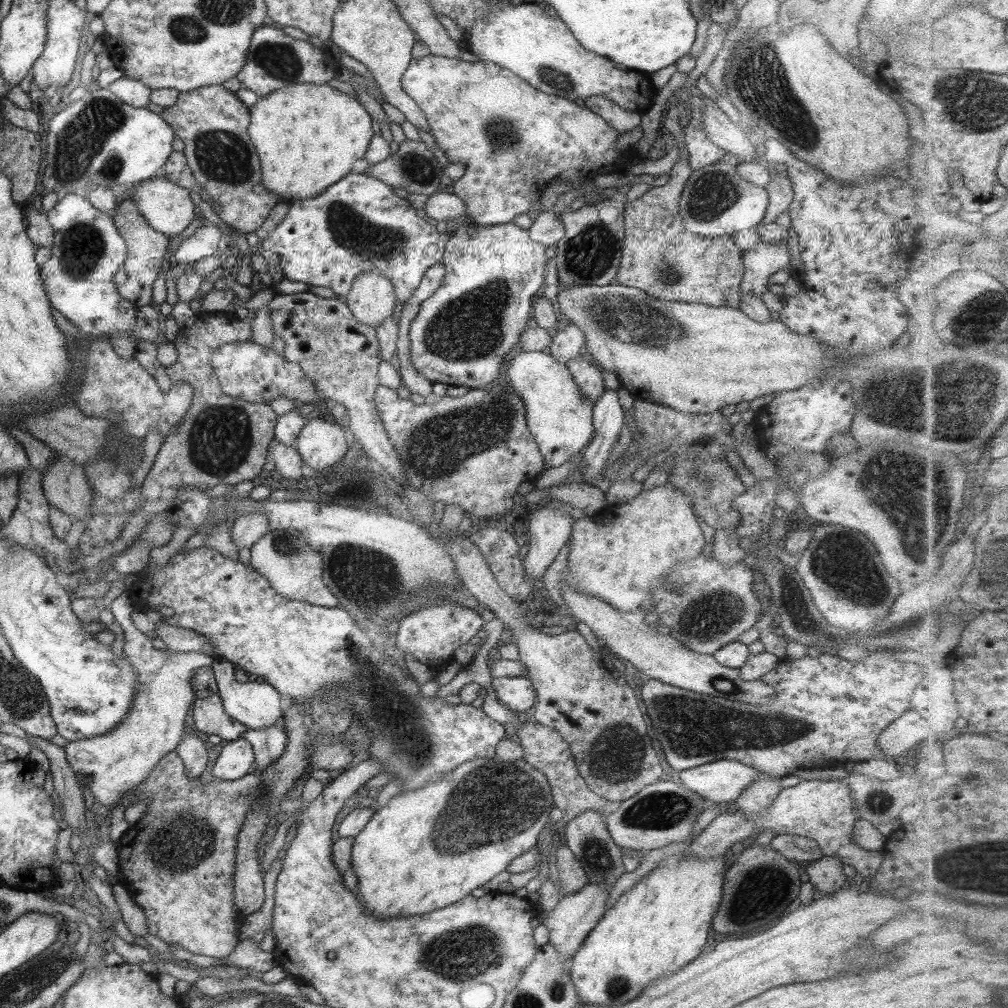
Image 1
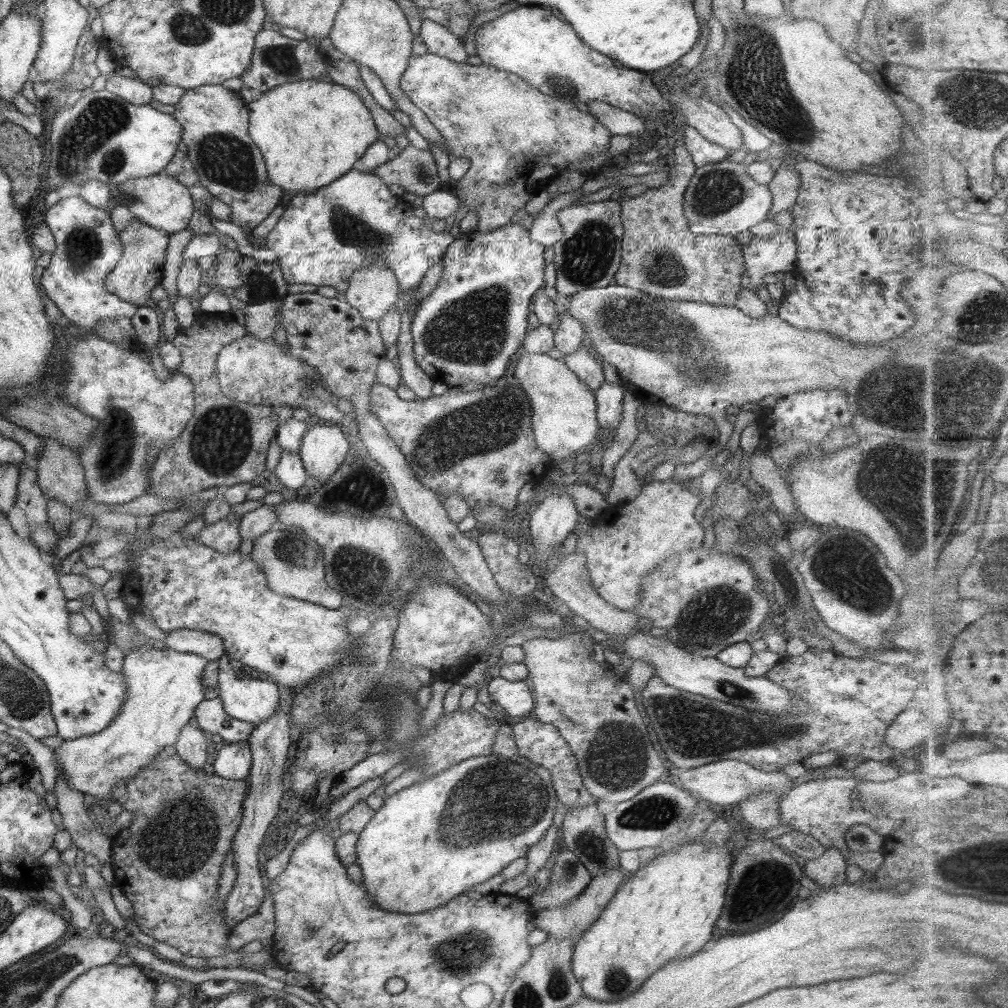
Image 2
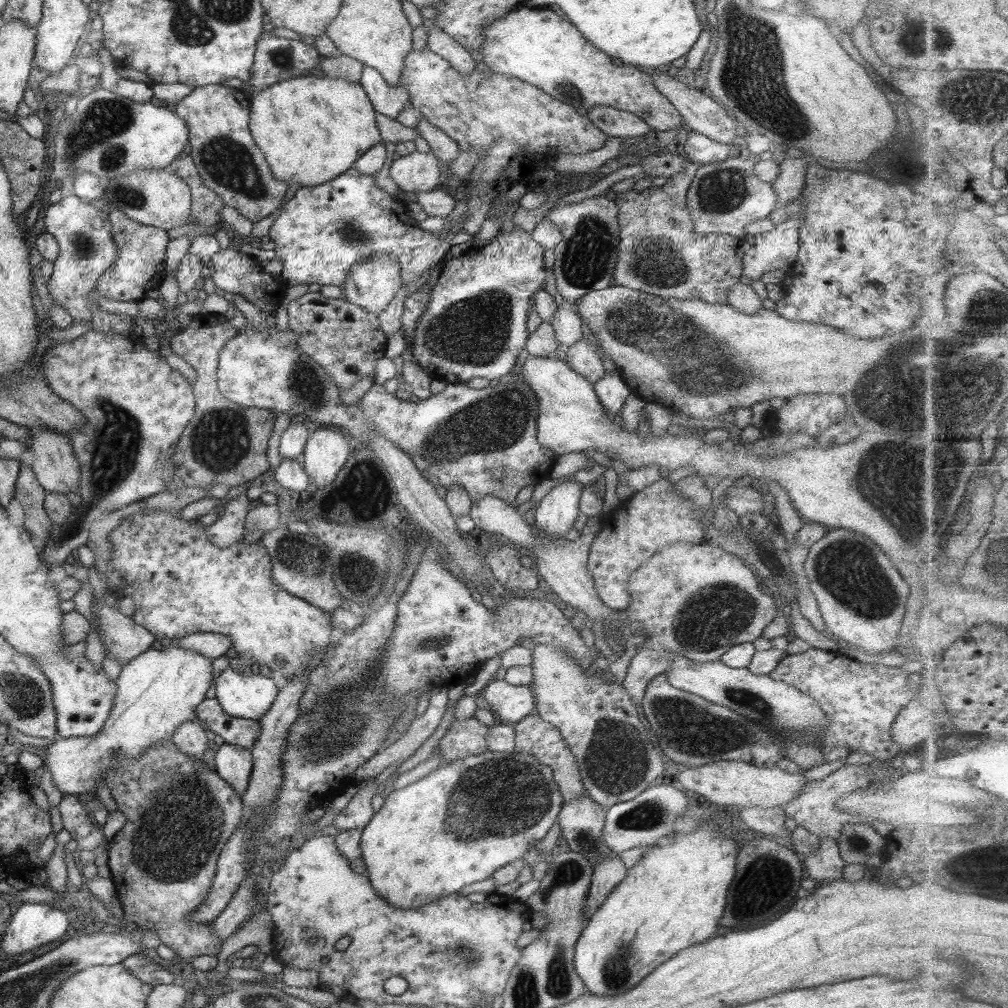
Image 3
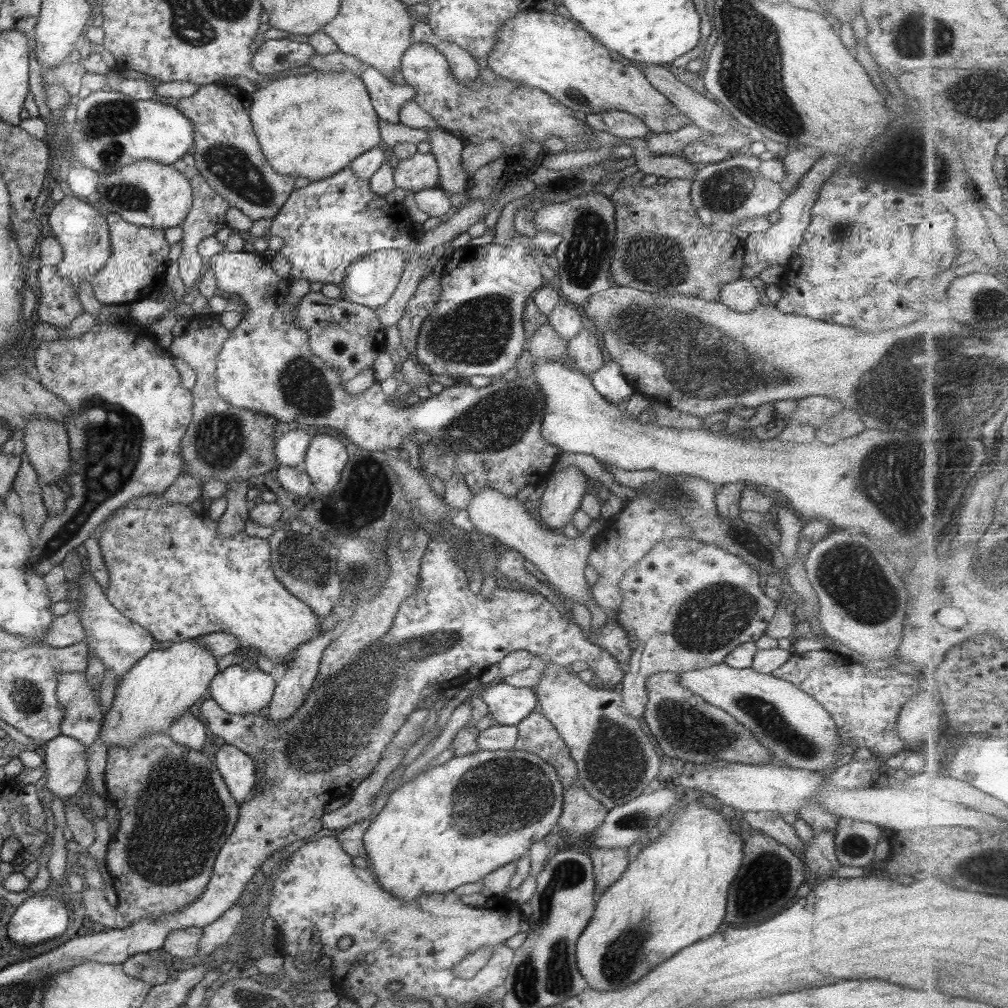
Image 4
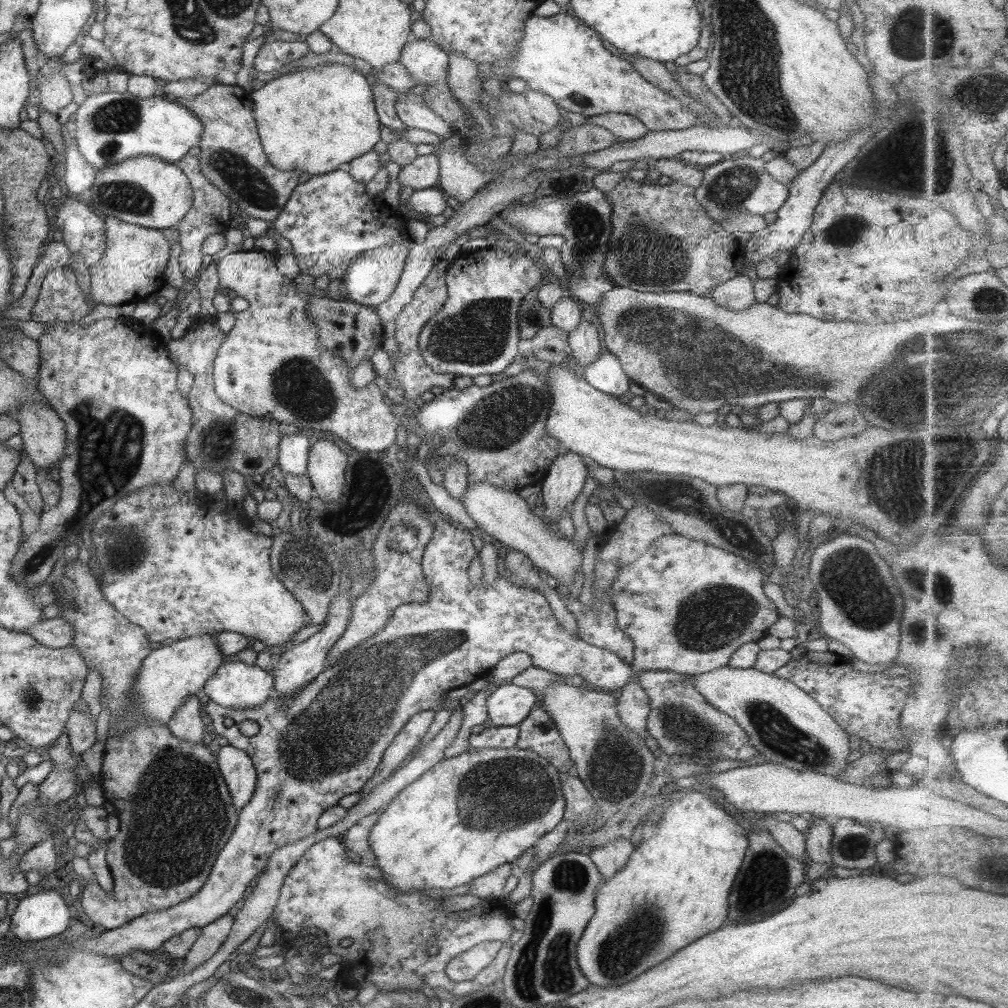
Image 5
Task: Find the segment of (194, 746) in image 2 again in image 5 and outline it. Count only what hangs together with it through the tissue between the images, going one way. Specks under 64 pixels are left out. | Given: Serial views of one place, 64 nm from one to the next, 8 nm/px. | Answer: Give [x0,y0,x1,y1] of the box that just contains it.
[167,694,204,743]

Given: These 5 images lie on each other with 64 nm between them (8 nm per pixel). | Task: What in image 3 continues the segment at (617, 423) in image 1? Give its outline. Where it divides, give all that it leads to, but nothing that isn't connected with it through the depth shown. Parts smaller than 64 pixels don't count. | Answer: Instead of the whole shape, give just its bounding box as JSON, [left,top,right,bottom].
[592,369,630,419]

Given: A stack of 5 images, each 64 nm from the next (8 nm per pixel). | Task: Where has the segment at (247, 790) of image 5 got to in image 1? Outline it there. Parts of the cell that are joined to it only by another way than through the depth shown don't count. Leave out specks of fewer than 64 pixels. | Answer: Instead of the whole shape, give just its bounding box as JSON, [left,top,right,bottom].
[211,737,253,782]

